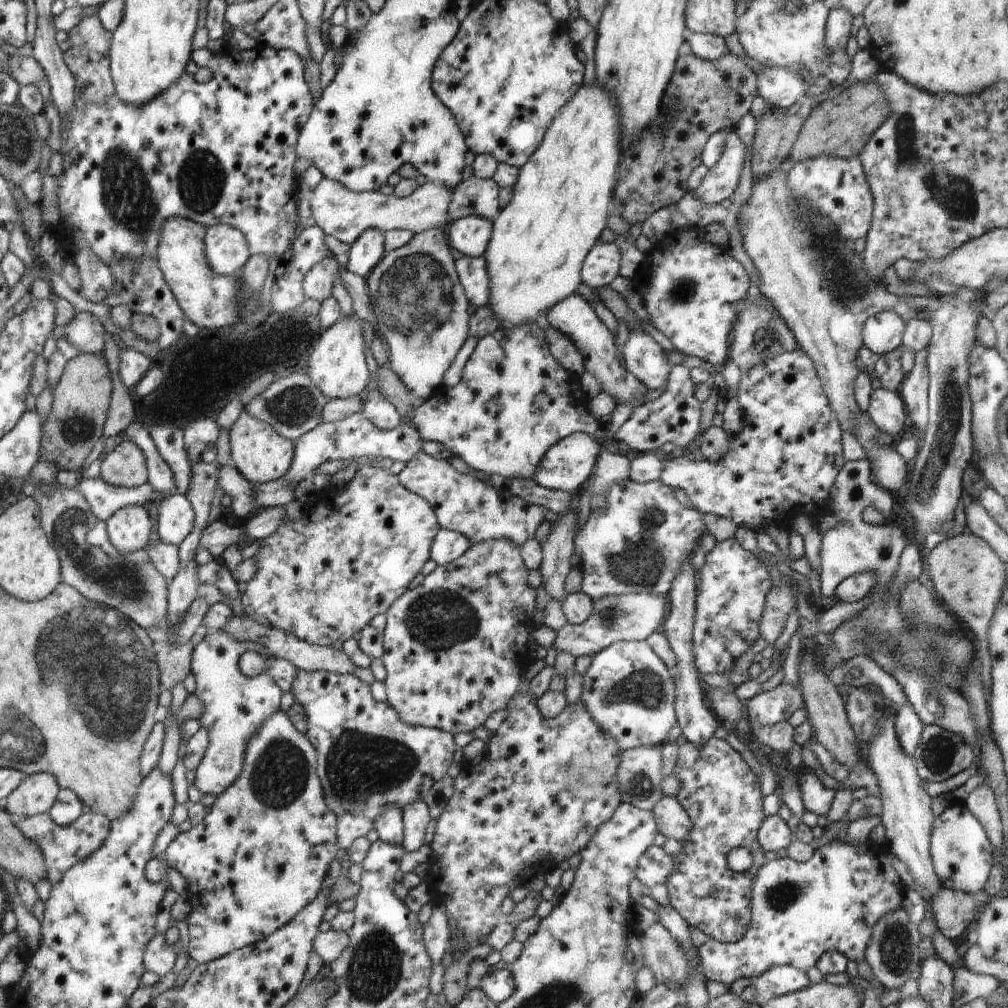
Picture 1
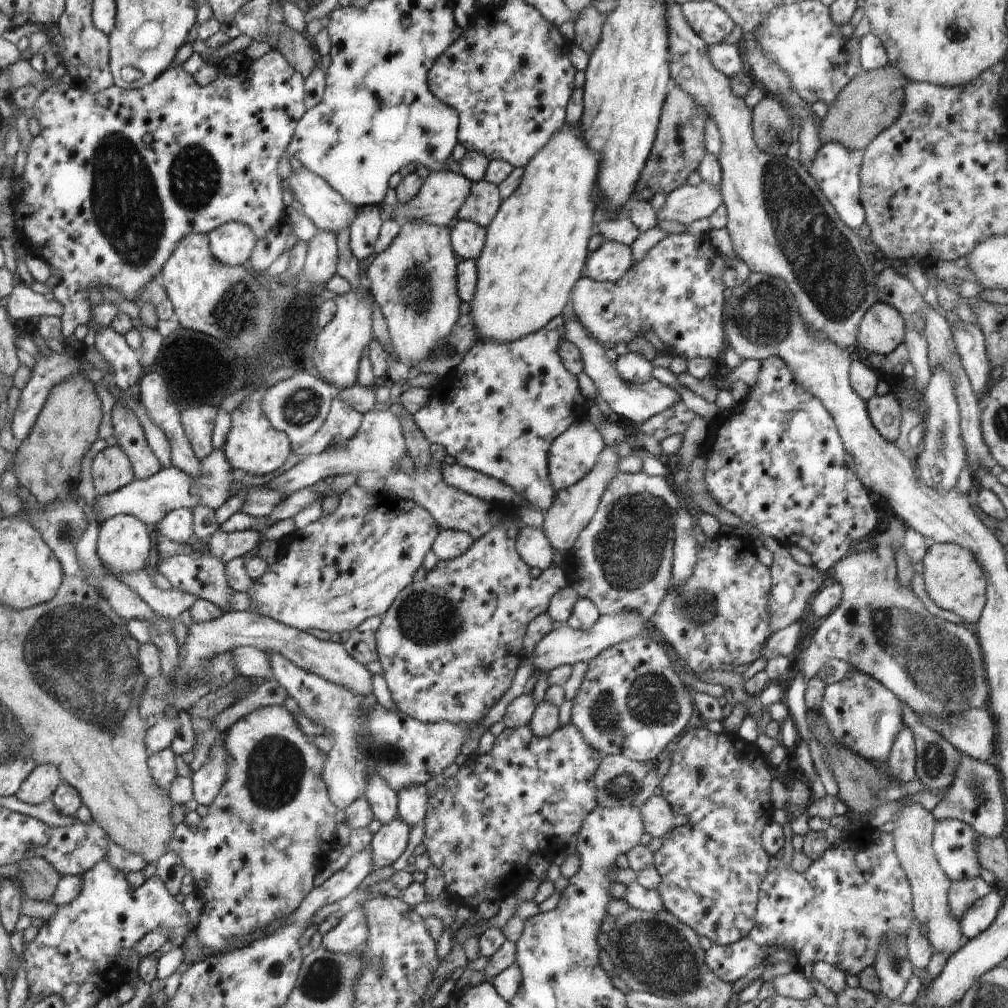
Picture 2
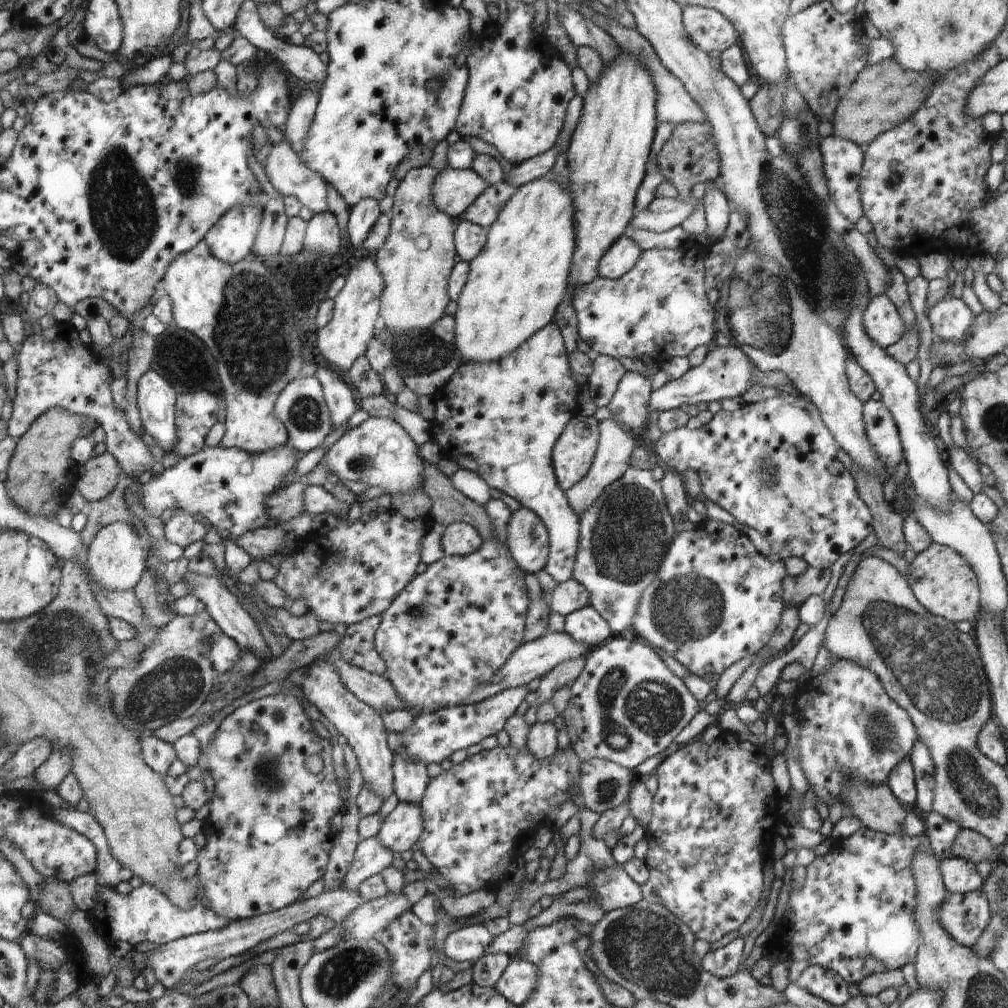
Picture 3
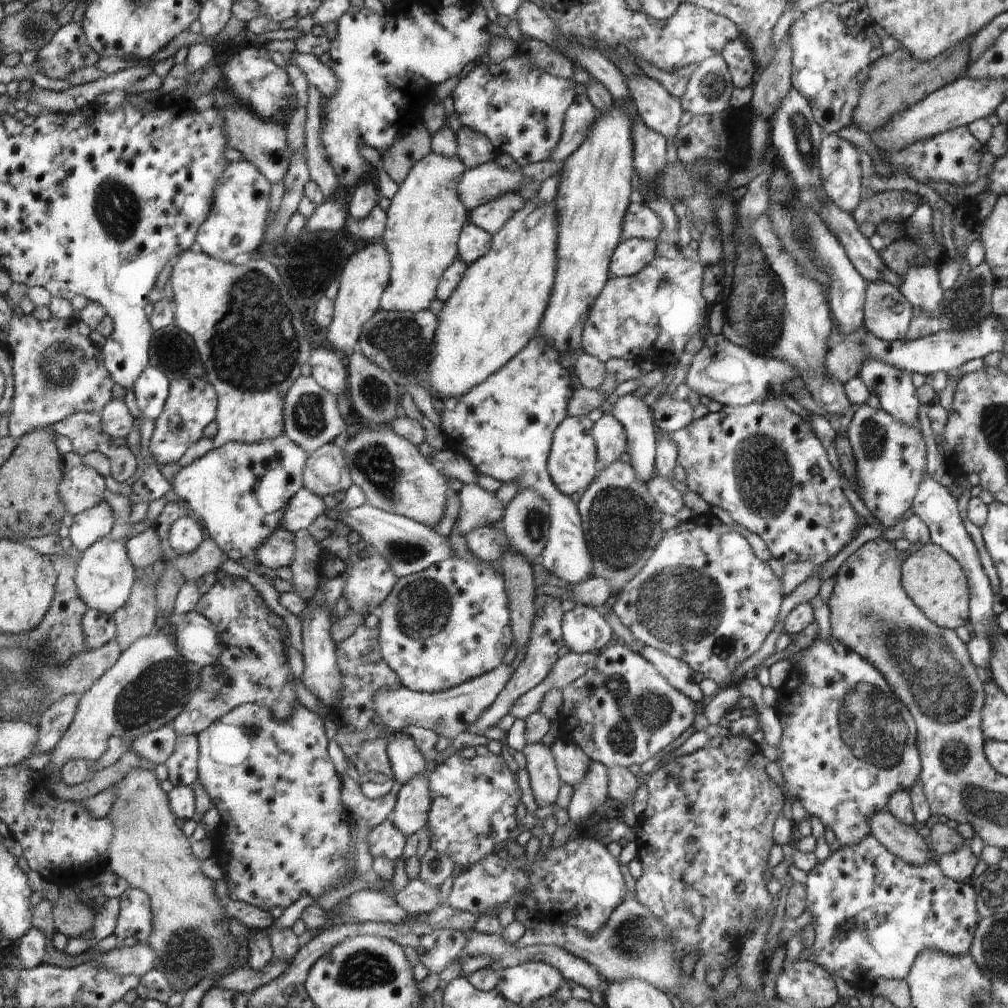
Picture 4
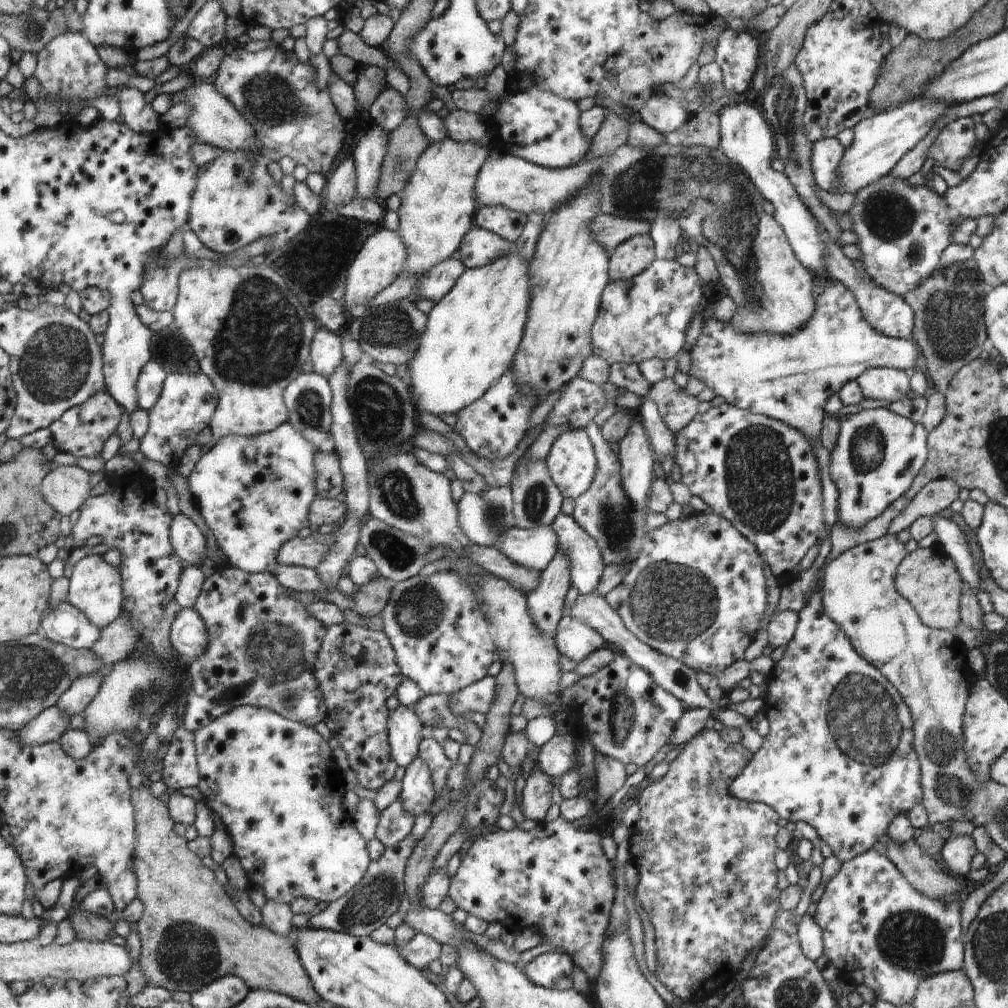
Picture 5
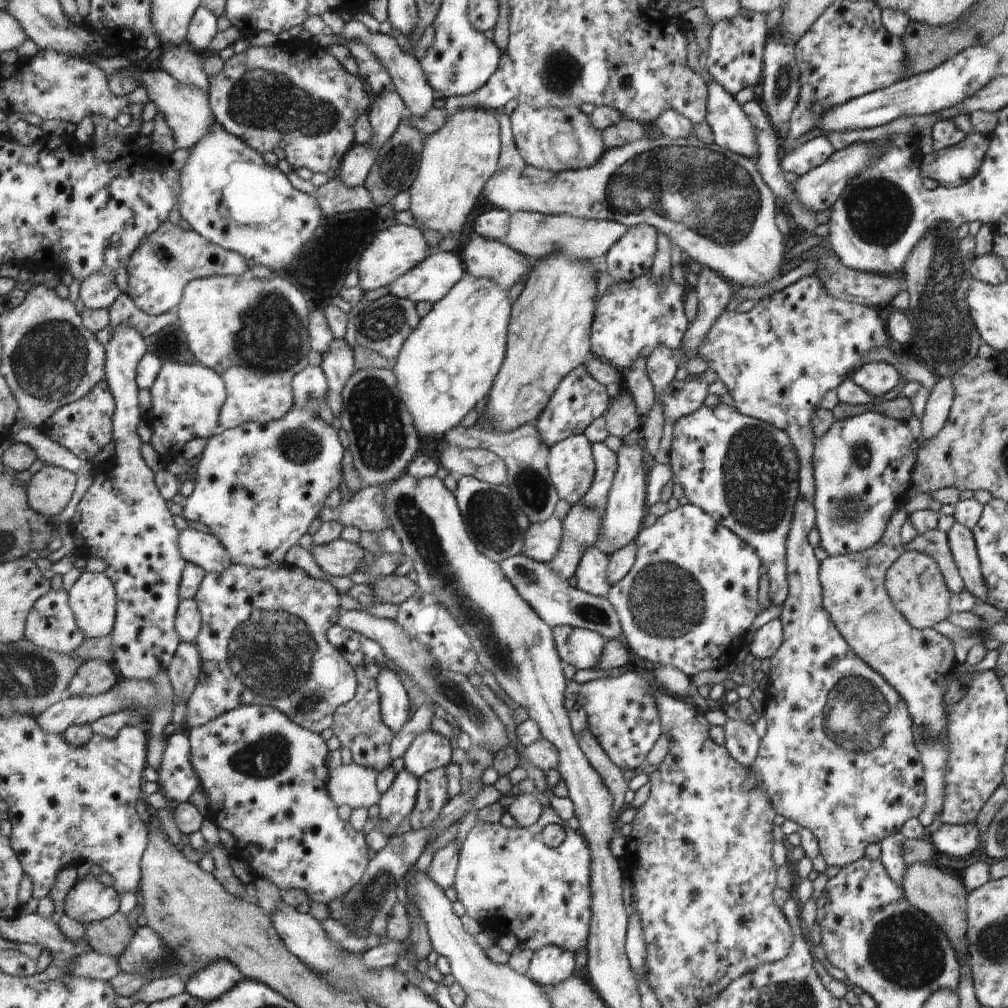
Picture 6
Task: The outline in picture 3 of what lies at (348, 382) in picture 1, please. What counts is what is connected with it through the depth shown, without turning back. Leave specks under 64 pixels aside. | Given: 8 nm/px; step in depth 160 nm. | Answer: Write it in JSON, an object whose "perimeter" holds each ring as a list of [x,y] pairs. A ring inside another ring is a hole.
{"perimeter":[[[375,255],[364,256],[350,269],[342,290],[333,298],[333,317],[318,332],[318,356],[324,364],[345,375],[354,361],[366,352],[366,346],[369,346],[374,336],[374,320],[378,316],[378,304],[381,304],[378,298],[384,290],[384,275],[377,266]]]}

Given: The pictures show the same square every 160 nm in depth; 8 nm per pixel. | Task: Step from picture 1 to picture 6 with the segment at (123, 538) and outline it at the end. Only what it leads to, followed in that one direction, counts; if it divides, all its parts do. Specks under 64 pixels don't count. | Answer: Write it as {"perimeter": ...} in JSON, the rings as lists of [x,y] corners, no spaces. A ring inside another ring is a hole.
{"perimeter":[[[82,570],[70,588],[69,605],[86,637],[101,639],[113,632],[117,593],[108,575]]]}

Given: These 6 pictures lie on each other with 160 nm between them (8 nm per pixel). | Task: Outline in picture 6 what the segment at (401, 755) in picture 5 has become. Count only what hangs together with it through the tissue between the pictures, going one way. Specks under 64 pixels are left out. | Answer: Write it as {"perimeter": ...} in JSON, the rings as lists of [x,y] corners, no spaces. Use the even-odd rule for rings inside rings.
{"perimeter":[[[382,667],[377,676],[377,689],[380,693],[381,717],[384,724],[397,734],[411,717],[414,710],[400,675],[388,667]]]}

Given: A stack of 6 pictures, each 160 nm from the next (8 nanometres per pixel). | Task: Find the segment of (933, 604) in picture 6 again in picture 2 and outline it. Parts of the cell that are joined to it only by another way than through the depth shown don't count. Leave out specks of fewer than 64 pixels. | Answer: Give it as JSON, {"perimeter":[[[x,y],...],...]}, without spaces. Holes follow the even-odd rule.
{"perimeter":[[[933,543],[924,555],[922,577],[925,591],[938,608],[950,610],[962,618],[964,624],[974,625],[981,617],[986,602],[987,580],[972,551],[956,543]]]}

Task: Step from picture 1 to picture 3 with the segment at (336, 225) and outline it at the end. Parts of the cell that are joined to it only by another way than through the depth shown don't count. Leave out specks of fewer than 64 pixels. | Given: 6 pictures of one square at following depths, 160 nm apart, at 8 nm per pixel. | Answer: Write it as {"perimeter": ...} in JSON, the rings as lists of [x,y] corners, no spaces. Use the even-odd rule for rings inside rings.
{"perimeter":[[[287,139],[279,144],[272,144],[272,150],[270,150],[267,158],[262,161],[262,166],[274,190],[277,190],[280,195],[283,197],[295,196],[314,215],[329,212],[328,186],[326,180],[316,171],[310,170],[310,167],[307,167],[300,160],[300,156],[294,152],[293,147],[290,146]],[[451,169],[439,172],[433,184],[433,203],[437,212],[459,217],[490,188],[489,181],[474,169]]]}

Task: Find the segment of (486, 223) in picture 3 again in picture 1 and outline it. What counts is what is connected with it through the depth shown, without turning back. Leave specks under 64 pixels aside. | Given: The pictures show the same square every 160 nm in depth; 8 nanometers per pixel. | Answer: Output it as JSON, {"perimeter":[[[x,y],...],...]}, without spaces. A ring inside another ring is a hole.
{"perimeter":[[[466,178],[453,188],[448,211],[452,221],[476,215],[494,222],[501,211],[498,184],[493,178]]]}

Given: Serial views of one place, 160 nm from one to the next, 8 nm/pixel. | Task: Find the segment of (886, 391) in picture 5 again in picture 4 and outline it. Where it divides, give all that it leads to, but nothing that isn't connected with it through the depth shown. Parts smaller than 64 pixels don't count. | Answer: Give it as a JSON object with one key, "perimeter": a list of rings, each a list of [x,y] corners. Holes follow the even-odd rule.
{"perimeter":[[[871,360],[865,362],[858,376],[871,394],[878,397],[882,410],[910,426],[918,424],[920,402],[910,372]]]}

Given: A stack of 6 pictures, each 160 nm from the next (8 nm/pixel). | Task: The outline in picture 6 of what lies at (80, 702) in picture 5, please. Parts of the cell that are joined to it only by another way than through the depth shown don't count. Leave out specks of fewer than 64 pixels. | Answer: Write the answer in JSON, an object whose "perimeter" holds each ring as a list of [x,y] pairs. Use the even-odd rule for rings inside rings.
{"perimeter":[[[92,659],[80,664],[68,686],[67,695],[93,697],[106,693],[117,684],[117,676],[110,662]]]}

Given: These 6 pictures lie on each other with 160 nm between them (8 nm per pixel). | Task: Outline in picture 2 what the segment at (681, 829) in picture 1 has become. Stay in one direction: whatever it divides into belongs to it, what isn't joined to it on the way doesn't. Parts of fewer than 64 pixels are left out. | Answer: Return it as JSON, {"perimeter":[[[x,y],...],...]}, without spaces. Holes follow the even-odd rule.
{"perimeter":[[[658,791],[649,796],[645,804],[640,806],[640,810],[645,824],[645,832],[652,837],[662,838],[682,820],[672,812],[669,802],[666,802]]]}

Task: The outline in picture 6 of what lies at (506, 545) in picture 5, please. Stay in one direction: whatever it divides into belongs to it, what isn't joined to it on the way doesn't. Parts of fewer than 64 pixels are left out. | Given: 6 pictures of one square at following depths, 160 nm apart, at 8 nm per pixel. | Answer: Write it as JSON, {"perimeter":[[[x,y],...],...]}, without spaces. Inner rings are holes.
{"perimeter":[[[553,515],[547,521],[531,523],[524,535],[522,554],[549,563],[558,552],[563,536],[564,523]]]}

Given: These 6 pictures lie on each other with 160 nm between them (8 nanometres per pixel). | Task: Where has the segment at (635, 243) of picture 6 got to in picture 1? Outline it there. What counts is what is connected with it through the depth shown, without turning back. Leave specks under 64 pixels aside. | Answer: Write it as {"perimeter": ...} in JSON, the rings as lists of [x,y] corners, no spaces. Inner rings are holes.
{"perimeter":[[[598,242],[584,260],[582,282],[597,290],[618,276],[620,270],[620,250],[614,244]]]}

